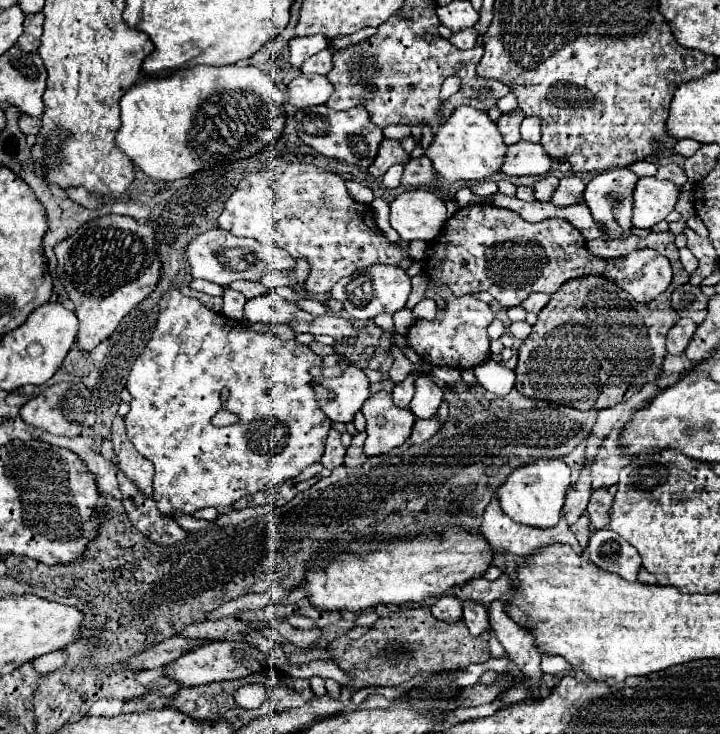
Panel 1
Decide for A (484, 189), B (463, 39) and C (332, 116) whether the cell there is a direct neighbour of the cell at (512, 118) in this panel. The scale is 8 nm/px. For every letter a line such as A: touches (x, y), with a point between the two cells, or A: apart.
A: apart
B: apart
C: apart

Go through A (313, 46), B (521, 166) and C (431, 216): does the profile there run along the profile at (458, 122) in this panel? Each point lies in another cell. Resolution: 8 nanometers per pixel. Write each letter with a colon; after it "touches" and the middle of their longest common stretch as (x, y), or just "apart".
A: apart
B: touches (504, 158)
C: apart

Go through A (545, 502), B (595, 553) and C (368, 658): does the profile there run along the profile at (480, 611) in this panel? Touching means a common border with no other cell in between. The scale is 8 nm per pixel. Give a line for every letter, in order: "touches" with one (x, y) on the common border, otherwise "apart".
A: apart
B: apart
C: touches (470, 632)

